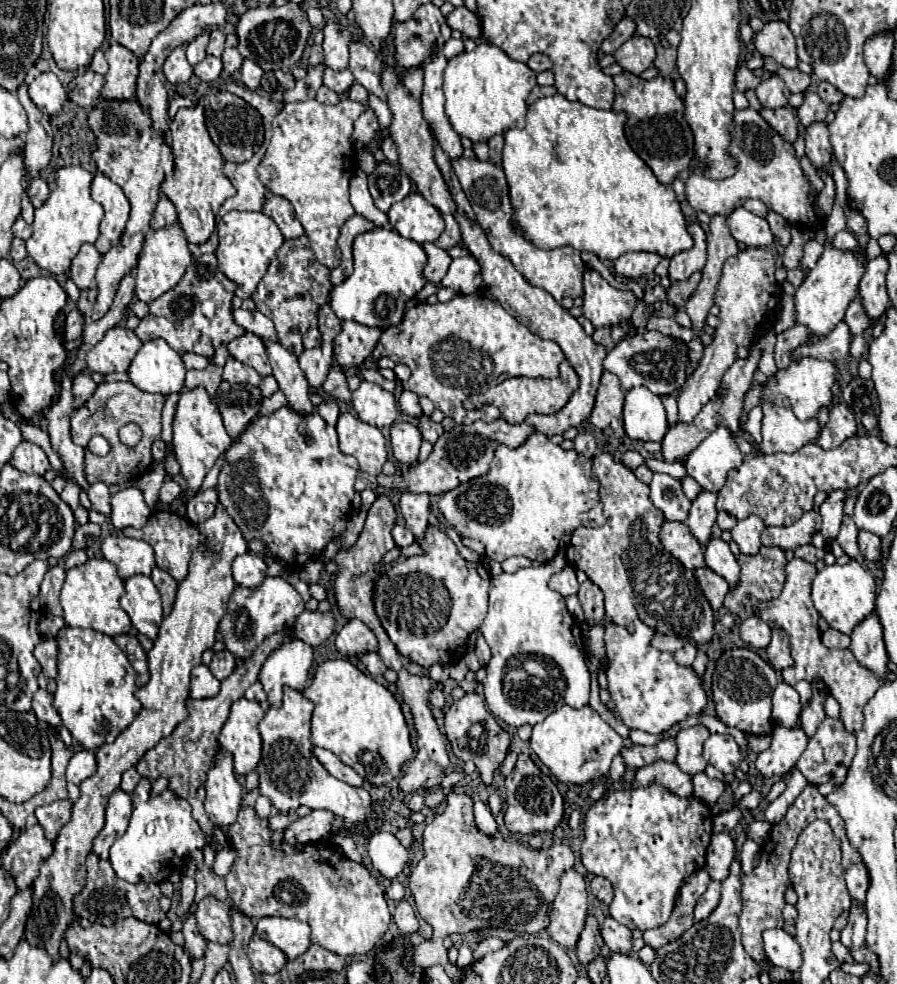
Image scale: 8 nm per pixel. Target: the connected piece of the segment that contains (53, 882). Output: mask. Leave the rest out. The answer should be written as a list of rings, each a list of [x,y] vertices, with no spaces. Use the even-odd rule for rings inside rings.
[[[217,505],[215,515],[205,523],[199,523],[197,529],[209,539],[213,553],[199,547],[191,557],[189,573],[179,583],[173,611],[163,619],[159,635],[153,641],[153,649],[147,653],[151,679],[135,693],[135,697],[141,701],[141,711],[113,743],[97,749],[97,773],[79,785],[81,795],[73,803],[71,821],[61,829],[61,835],[55,839],[53,855],[41,865],[41,873],[33,883],[33,907],[25,925],[25,941],[33,947],[43,947],[53,961],[59,961],[59,945],[65,931],[73,923],[73,897],[85,887],[85,859],[93,849],[93,839],[103,829],[107,799],[119,789],[121,775],[135,767],[149,749],[153,749],[163,737],[169,737],[177,723],[185,719],[191,669],[201,665],[203,651],[211,649],[215,643],[217,625],[225,615],[225,603],[235,587],[231,563],[237,555],[247,553],[247,541],[221,505]]]

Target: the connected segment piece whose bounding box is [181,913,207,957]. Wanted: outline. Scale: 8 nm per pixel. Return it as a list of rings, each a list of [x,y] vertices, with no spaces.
[[[187,913],[185,921],[183,921],[183,935],[185,935],[185,947],[189,949],[189,953],[193,957],[201,957],[207,949],[207,941],[203,939],[203,935],[197,929],[197,919],[195,913]]]

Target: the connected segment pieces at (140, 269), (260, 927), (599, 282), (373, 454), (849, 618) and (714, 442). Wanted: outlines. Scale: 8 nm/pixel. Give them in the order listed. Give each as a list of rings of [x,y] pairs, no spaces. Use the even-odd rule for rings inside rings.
[[[179,223],[149,235],[145,239],[145,245],[143,245],[143,251],[141,251],[139,263],[137,263],[137,285],[135,285],[137,299],[143,303],[151,303],[157,297],[161,297],[163,293],[167,293],[169,289],[173,289],[179,283],[179,279],[183,277],[185,269],[191,265],[191,261],[193,261],[193,257],[187,249],[187,239],[185,239]]]
[[[263,917],[257,921],[255,935],[279,947],[287,959],[295,959],[311,945],[311,927],[299,919]]]
[[[585,269],[583,273],[583,317],[587,317],[593,327],[613,325],[621,319],[629,319],[637,303],[633,291],[621,291],[609,285],[599,271]]]
[[[351,413],[339,415],[337,433],[341,453],[353,455],[359,461],[355,489],[363,491],[375,487],[375,477],[381,473],[383,463],[387,461],[387,443],[383,433]]]
[[[849,561],[847,565],[835,563],[817,573],[817,577],[813,579],[811,597],[813,597],[815,609],[821,613],[823,619],[827,619],[827,623],[833,629],[849,635],[853,627],[875,609],[875,579],[857,561]]]
[[[719,425],[705,441],[695,447],[685,459],[687,473],[709,491],[719,491],[725,483],[725,475],[729,469],[739,467],[743,455],[737,447],[733,433]]]

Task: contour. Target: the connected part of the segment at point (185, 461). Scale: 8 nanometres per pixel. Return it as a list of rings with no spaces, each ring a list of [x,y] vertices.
[[[195,387],[195,389],[183,389],[179,393],[177,409],[175,409],[175,419],[173,419],[173,449],[177,455],[177,461],[181,465],[181,475],[187,481],[187,491],[195,493],[205,475],[211,471],[223,449],[231,443],[231,437],[227,435],[223,423],[221,423],[221,413],[217,411],[215,401],[209,397],[205,387]]]

